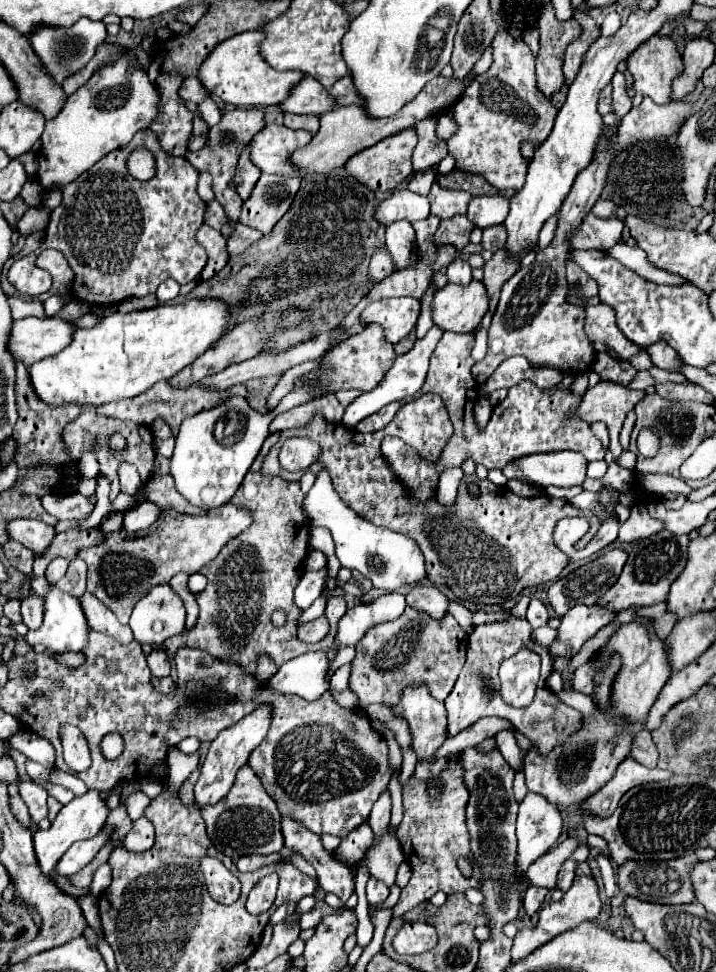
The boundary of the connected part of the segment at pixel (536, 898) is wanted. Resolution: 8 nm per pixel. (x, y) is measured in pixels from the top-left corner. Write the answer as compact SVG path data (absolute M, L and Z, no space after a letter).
M528 887L528 891L524 893L524 909L526 909L526 913L534 915L540 909L540 905L544 903L546 895L548 895L548 889L544 889L544 887Z

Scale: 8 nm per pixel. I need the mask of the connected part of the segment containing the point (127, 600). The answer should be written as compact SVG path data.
M228 503L224 507L208 511L208 515L180 515L174 509L160 513L158 521L148 529L128 533L116 531L106 533L100 547L88 547L80 551L80 559L88 565L88 591L98 597L122 625L128 623L128 617L134 605L156 585L168 583L176 573L196 573L202 565L212 561L220 549L248 529L252 517L248 511Z

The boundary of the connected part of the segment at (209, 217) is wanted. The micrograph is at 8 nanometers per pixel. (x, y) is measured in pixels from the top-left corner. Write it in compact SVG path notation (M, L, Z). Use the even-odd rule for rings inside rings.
M216 199L212 200L207 204L207 209L204 215L204 222L219 231L222 225L228 221L224 208L220 205L221 204ZM211 205L219 206L215 206L211 210Z

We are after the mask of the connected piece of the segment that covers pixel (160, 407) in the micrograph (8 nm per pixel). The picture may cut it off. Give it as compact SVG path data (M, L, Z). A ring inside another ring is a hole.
M160 381L160 383L156 383L156 387L150 387L142 395L136 395L132 399L122 399L122 401L112 401L112 403L100 405L100 407L96 407L96 413L98 415L116 417L116 419L128 419L128 421L134 421L134 423L140 423L140 425L150 425L154 419L164 419L170 425L172 433L176 435L178 429L180 429L180 423L188 415L194 415L196 411L204 411L208 407L214 407L216 403L228 399L228 395L242 395L242 397L246 397L248 391L244 391L244 385L236 385L232 391L224 391L224 395L204 395L204 391L200 391L198 383L188 387L188 389L176 389L168 381Z

